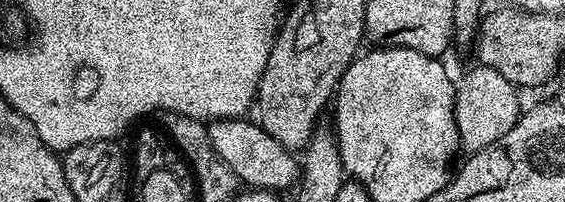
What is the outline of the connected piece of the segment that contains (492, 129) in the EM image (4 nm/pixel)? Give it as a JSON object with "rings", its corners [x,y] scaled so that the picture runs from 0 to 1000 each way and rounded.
{"rings":[[[841,317],[818,381],[818,406],[809,406],[804,446],[804,584],[811,649],[812,723],[827,762],[848,757],[871,728],[899,649],[906,649],[910,614],[927,554],[927,515],[917,485],[919,426],[910,421],[885,351],[871,351],[862,322]]]}

